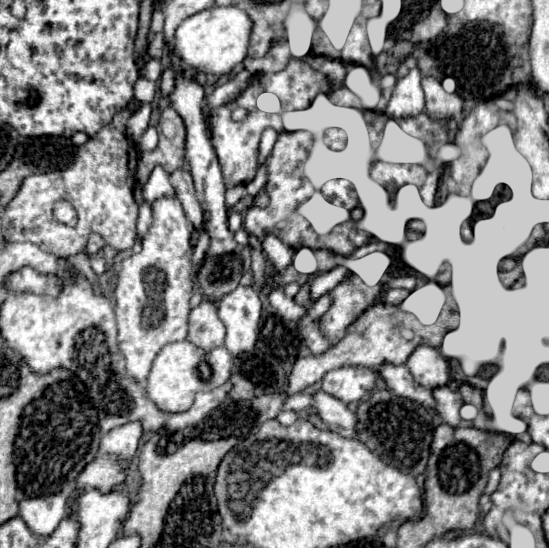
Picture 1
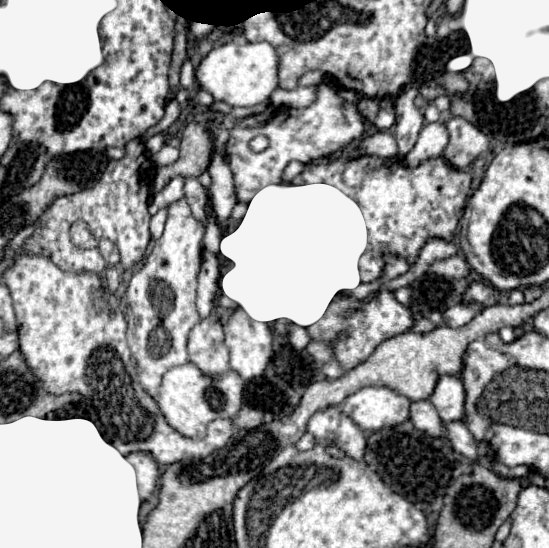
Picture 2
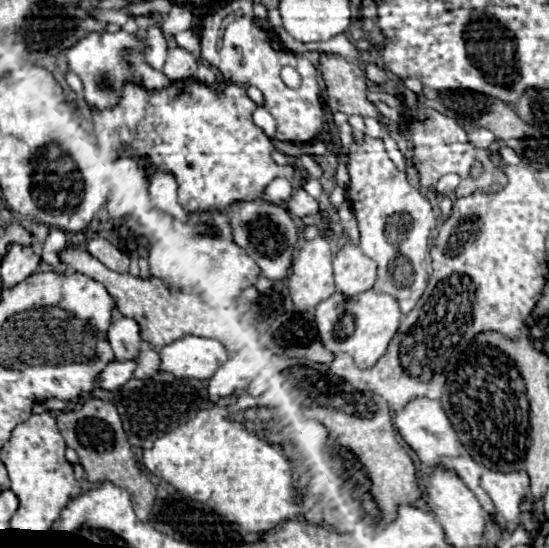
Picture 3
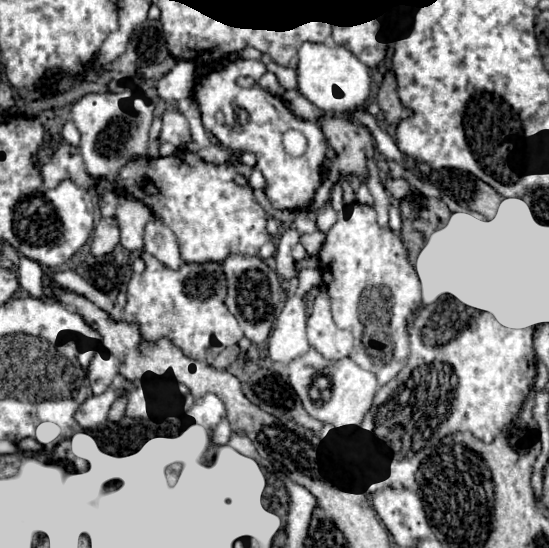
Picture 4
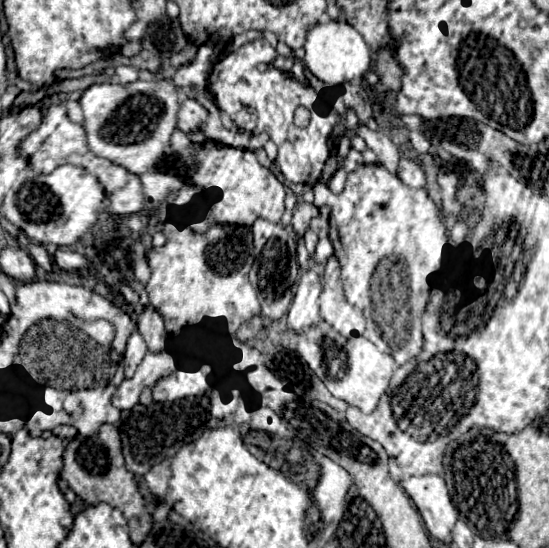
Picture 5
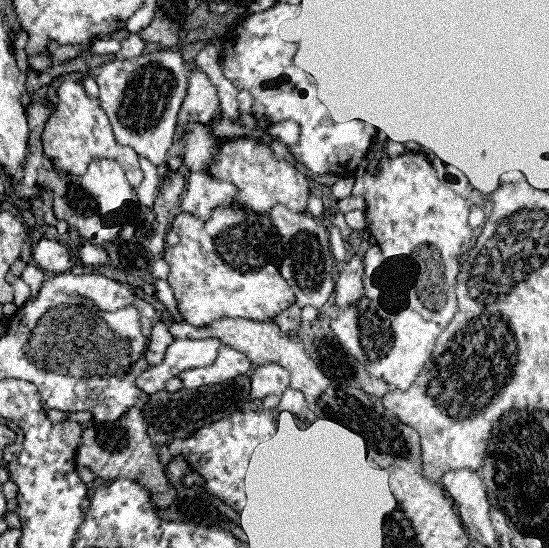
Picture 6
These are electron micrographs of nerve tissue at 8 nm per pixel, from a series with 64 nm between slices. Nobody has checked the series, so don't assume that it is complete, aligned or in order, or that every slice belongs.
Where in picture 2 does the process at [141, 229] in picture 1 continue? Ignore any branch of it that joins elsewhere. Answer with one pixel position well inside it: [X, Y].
[155, 224]

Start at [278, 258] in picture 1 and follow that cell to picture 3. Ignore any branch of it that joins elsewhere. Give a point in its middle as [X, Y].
[277, 193]

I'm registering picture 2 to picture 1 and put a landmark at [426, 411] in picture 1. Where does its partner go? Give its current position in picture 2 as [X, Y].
[445, 447]

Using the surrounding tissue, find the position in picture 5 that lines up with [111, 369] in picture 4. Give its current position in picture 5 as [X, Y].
[139, 349]

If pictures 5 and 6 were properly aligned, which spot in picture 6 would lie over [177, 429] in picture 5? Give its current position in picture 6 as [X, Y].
[208, 407]

